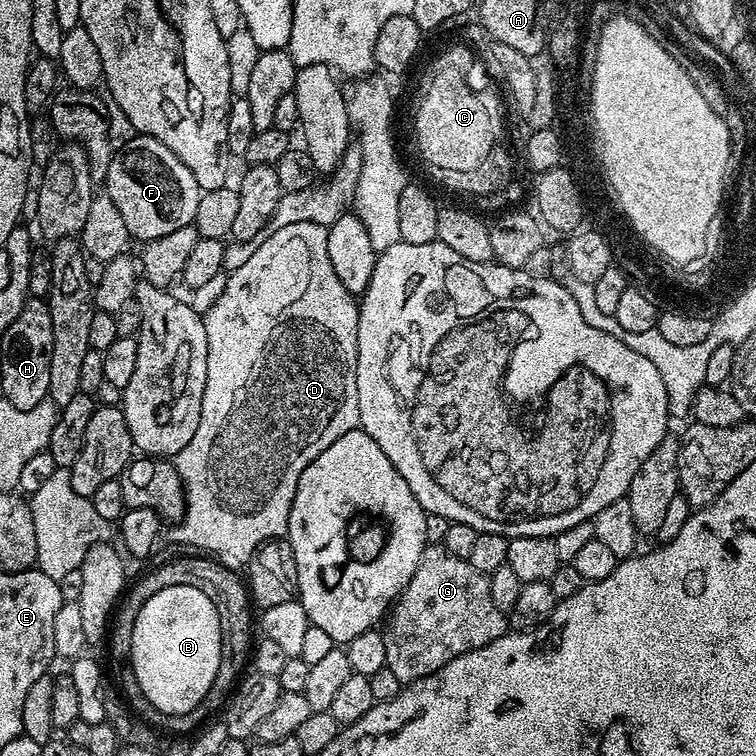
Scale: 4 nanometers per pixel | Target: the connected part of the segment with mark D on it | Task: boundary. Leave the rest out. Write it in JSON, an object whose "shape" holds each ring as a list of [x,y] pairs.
{"shape":[[[294,222],[294,226],[267,233],[247,262],[227,273],[220,297],[203,313],[208,347],[206,390],[198,430],[174,457],[184,483],[185,506],[184,518],[173,527],[170,540],[224,557],[233,570],[248,565],[267,540],[287,537],[290,506],[302,470],[330,442],[360,427],[356,381],[360,305],[330,266],[327,237],[327,227],[314,222]]]}

